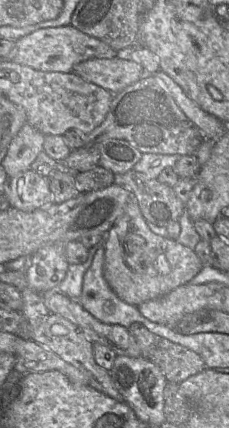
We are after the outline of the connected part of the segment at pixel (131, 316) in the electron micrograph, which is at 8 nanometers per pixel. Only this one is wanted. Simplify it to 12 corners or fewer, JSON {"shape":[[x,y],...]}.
{"shape":[[104,247],[84,274],[80,304],[107,324],[145,323],[103,275]]}

